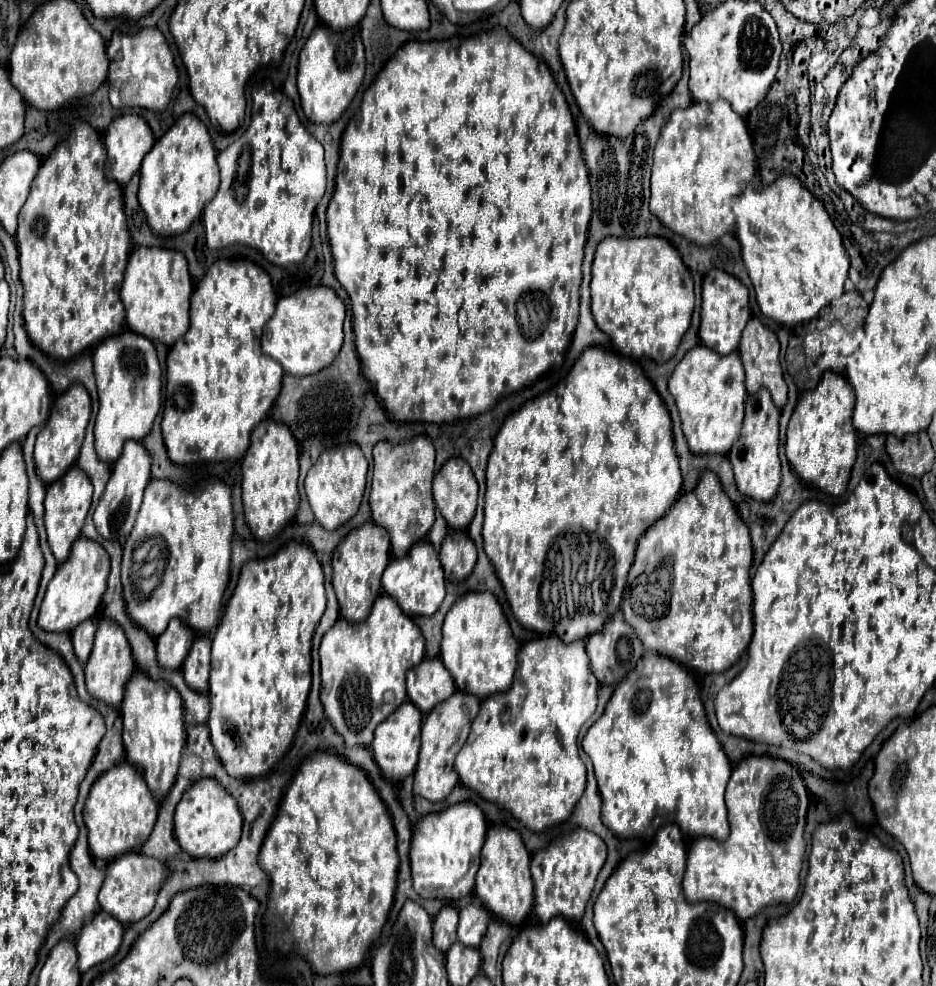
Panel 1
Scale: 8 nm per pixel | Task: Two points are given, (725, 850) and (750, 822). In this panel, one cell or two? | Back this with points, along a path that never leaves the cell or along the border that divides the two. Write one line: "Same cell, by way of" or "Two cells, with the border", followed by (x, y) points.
Same cell, by way of (739, 837)

